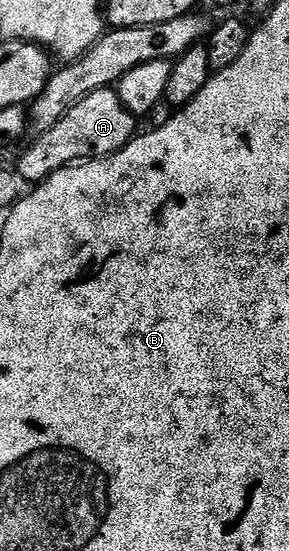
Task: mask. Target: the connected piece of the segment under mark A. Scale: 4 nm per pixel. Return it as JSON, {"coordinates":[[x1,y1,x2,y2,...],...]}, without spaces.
{"coordinates":[[115,89,90,92,90,96,74,104,74,108,70,108,70,112,66,112,66,116,62,116,62,120,58,120,58,124,50,128,50,132,35,139,36,143,20,158,19,177,25,183,39,184,54,172,81,160,106,158,110,154,116,154,132,141,137,133,136,125,137,119,125,109]]}

